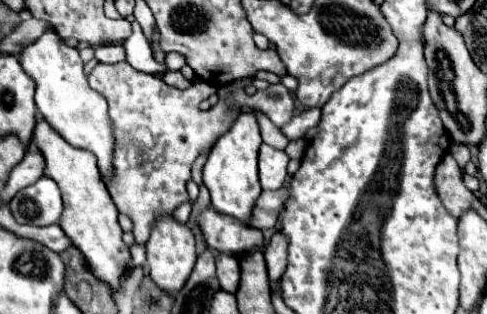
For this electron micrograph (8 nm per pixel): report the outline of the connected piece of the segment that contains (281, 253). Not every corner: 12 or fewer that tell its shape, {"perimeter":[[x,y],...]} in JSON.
{"perimeter":[[281,232],[263,254],[267,262],[271,292],[287,266],[287,240]]}

